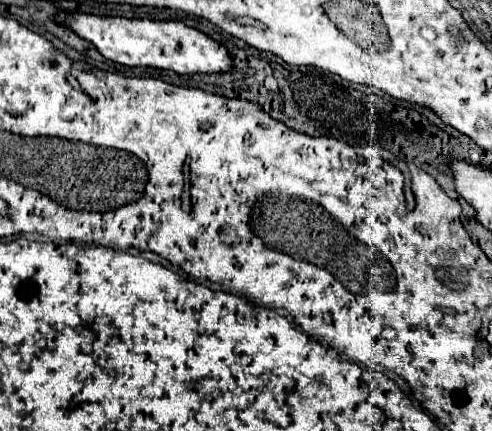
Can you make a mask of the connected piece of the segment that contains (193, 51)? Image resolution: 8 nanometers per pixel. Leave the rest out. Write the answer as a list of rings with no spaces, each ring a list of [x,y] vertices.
[[[59,13],[55,21],[71,27],[79,37],[91,41],[99,53],[115,63],[129,67],[157,67],[171,69],[181,75],[197,73],[229,73],[233,71],[231,53],[201,31],[187,27],[181,21],[149,21],[149,19],[125,19],[125,17],[97,17],[83,13]]]

